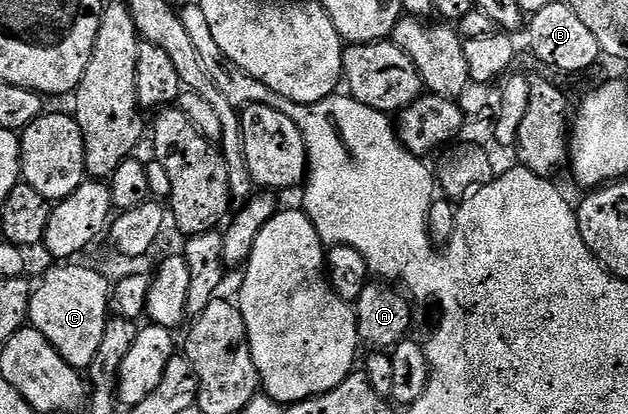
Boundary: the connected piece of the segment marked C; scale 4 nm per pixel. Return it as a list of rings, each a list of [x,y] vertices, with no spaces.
[[[58,264],[55,270],[50,270],[42,278],[42,283],[33,287],[30,296],[30,316],[28,319],[29,325],[35,330],[39,330],[41,334],[48,340],[48,344],[52,344],[52,348],[56,348],[56,352],[60,352],[60,356],[64,356],[64,360],[69,366],[74,367],[75,370],[85,371],[92,364],[92,360],[96,357],[97,350],[100,349],[100,344],[104,340],[104,328],[112,314],[112,282],[109,282],[104,275],[98,270],[93,270],[90,266],[74,266],[78,264]]]

